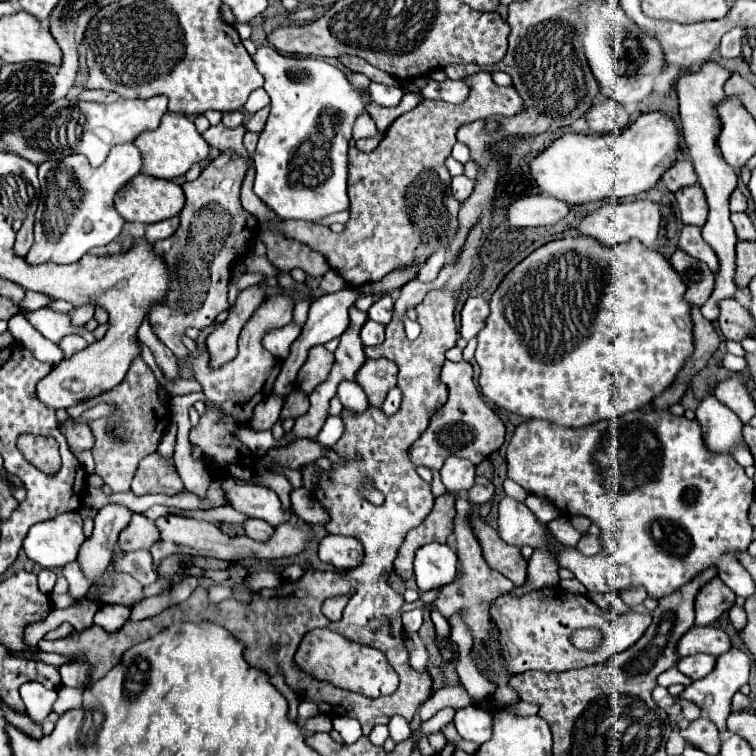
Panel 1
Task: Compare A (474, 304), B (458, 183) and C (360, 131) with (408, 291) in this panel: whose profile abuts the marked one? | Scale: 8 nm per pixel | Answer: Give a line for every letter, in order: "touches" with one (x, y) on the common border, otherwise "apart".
A: apart
B: apart
C: apart

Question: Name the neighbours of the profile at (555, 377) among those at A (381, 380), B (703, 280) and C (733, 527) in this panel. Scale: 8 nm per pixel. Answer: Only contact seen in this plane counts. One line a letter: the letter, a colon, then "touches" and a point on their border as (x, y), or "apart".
A: apart
B: touches (682, 283)
C: touches (589, 423)

